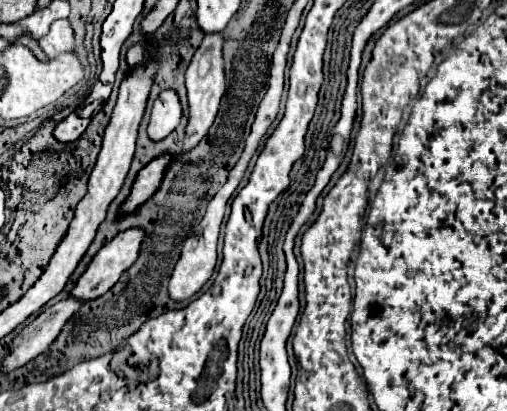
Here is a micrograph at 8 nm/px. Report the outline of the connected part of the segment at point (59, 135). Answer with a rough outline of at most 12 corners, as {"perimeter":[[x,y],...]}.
{"perimeter":[[69,114],[61,120],[53,136],[59,142],[75,142],[89,118]]}

